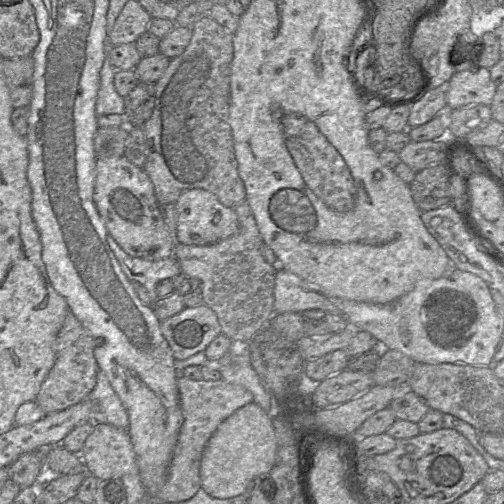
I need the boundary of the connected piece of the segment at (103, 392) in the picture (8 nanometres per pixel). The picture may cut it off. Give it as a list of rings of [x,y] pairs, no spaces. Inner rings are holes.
[[[98,368],[96,384],[87,396],[94,404],[91,421],[128,430],[129,416],[106,375]]]

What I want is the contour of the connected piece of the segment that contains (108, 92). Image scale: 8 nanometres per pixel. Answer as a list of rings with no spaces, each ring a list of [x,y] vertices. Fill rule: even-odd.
[[[108,57],[105,59],[100,72],[100,89],[96,101],[97,117],[110,114],[125,113],[124,98],[118,94],[114,86],[114,75],[117,70]]]

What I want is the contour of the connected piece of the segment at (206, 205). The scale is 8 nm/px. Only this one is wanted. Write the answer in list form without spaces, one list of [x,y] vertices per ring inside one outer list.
[[[204,189],[184,191],[175,202],[175,214],[178,244],[205,246],[227,239],[239,231],[235,210],[223,205],[213,193]]]

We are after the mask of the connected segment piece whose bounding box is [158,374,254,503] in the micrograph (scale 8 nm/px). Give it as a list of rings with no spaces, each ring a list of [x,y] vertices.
[[[178,374],[177,386],[184,421],[168,468],[165,485],[158,493],[158,501],[164,503],[189,500],[198,492],[201,488],[200,464],[208,440],[223,420],[242,406],[254,402],[253,394],[249,390],[222,378],[216,381],[192,380]]]

